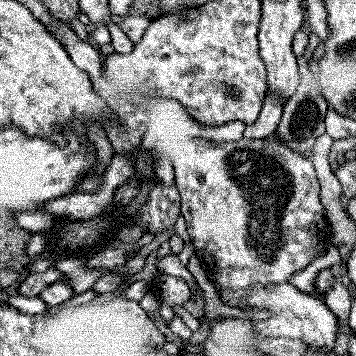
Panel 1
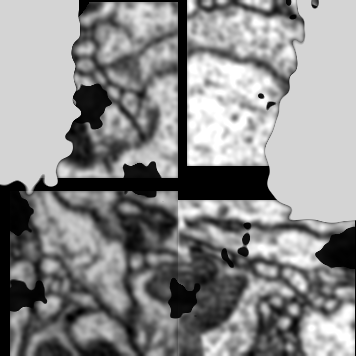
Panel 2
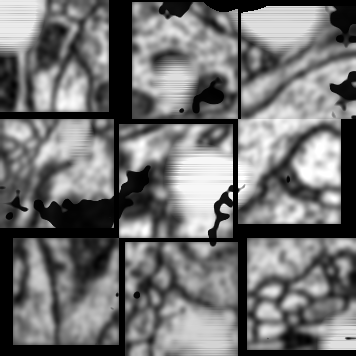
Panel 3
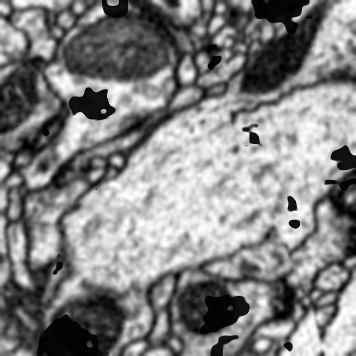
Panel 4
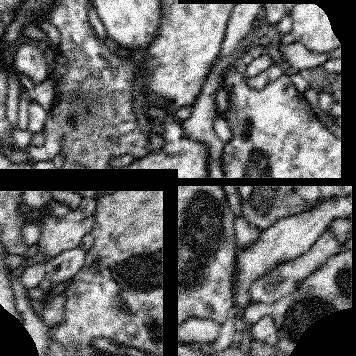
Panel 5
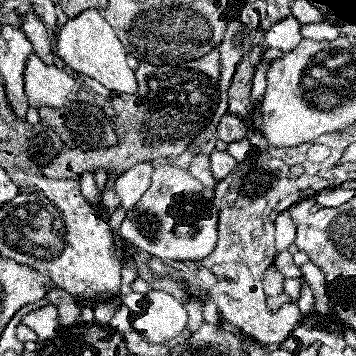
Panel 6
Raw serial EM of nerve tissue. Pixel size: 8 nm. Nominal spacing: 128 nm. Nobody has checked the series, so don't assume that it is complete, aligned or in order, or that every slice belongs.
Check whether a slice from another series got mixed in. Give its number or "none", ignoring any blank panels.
6

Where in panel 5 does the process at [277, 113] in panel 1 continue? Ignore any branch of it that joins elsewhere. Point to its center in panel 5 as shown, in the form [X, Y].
[244, 231]

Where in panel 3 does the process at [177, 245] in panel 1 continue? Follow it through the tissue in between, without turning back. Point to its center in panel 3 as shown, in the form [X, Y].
[162, 279]

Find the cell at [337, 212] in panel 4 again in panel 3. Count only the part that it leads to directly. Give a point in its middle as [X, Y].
[283, 246]

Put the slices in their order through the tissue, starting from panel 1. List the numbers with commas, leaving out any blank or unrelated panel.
1, 5, 3, 2, 4

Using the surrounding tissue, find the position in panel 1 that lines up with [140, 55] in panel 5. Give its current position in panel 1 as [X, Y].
[72, 166]

